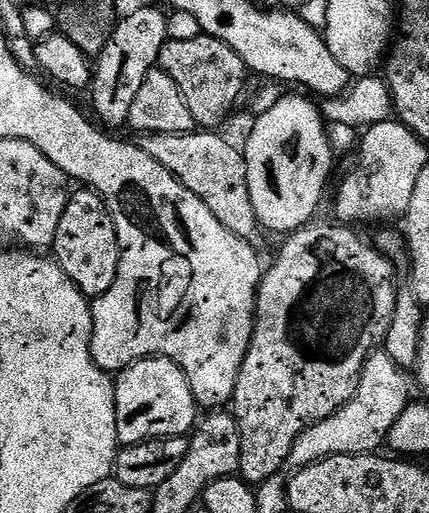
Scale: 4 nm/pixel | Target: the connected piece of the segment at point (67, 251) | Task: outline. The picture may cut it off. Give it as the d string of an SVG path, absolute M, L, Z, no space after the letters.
M88 187L78 190L78 193L77 190L70 192L52 248L57 249L55 260L69 276L71 283L75 283L75 287L79 287L79 291L86 297L96 299L111 291L111 283L115 283L115 275L119 271L121 244L105 199Z

